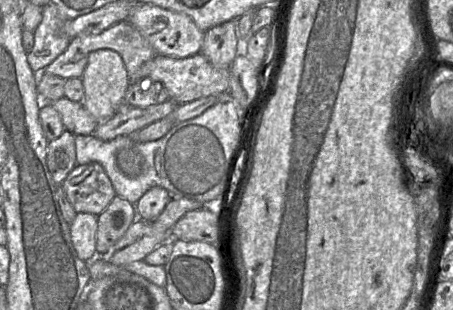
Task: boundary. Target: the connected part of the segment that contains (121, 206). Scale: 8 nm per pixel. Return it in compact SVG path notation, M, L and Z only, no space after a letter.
M116 195L107 208L97 216L97 254L104 254L124 235L133 222L133 205Z

